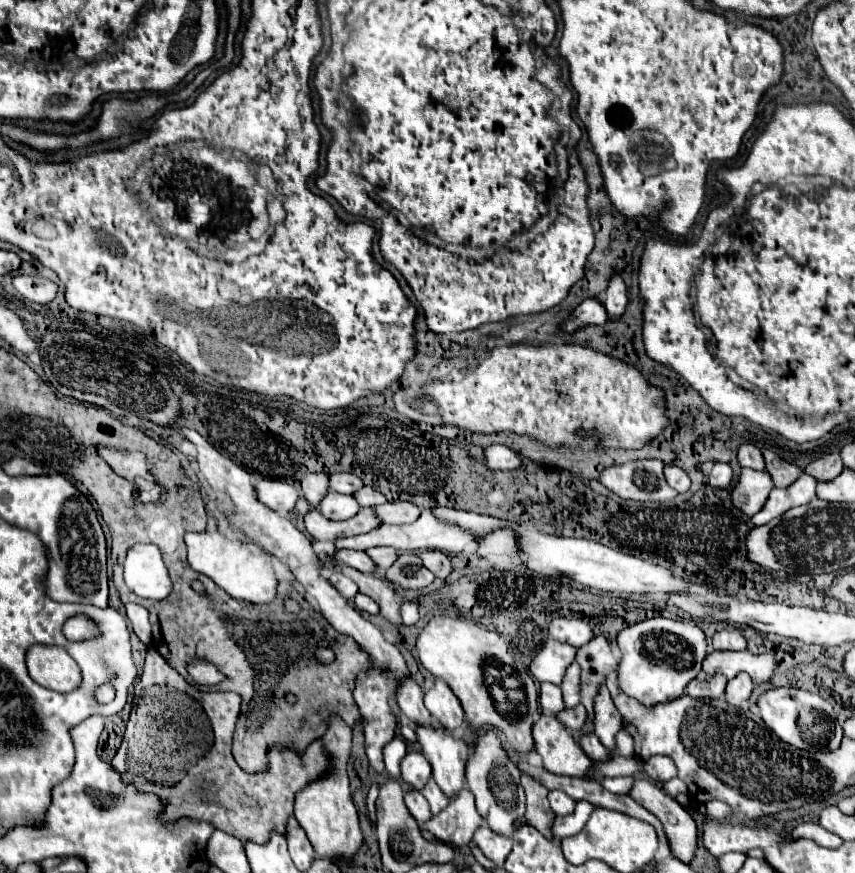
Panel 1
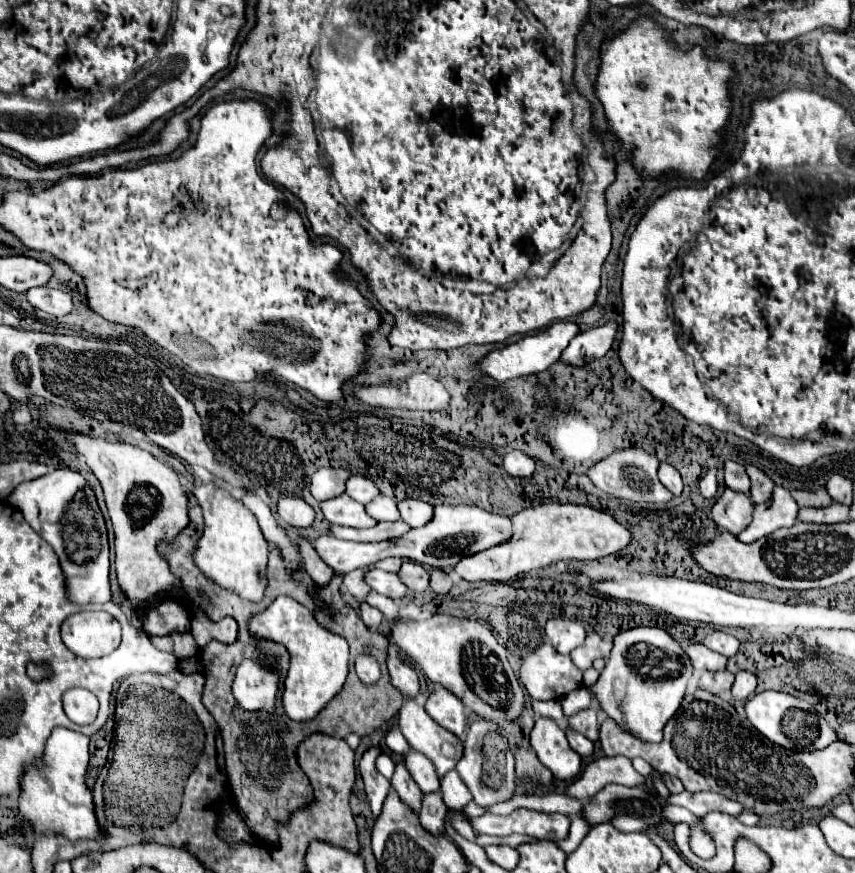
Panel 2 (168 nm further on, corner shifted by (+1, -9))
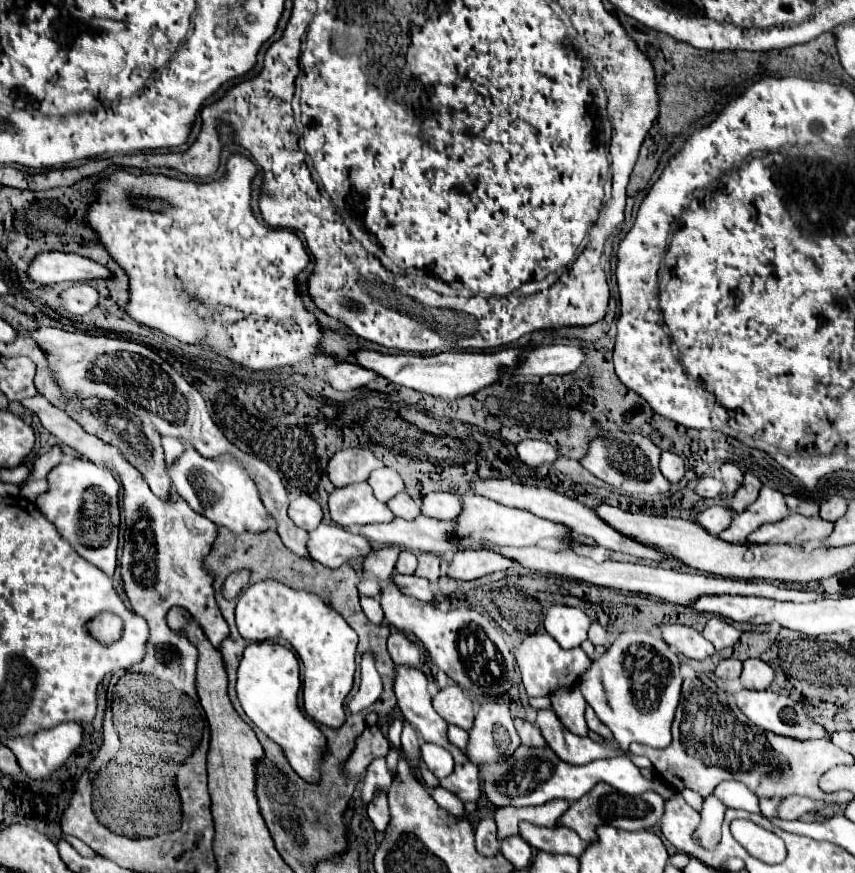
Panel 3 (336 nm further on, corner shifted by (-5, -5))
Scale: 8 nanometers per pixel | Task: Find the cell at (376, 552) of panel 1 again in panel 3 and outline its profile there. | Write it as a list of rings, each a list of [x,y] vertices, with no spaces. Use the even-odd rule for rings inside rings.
[[[401,551],[399,559],[397,559],[397,565],[395,565],[397,573],[411,575],[415,571],[415,567],[417,567],[417,557],[413,553],[409,553],[409,551]]]

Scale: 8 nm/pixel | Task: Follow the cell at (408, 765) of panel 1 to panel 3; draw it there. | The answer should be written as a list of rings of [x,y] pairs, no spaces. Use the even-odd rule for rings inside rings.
[[[423,743],[421,745],[421,755],[423,755],[425,765],[429,767],[429,771],[437,779],[443,779],[453,771],[453,757],[447,749],[443,749],[439,745],[433,745],[433,743]]]

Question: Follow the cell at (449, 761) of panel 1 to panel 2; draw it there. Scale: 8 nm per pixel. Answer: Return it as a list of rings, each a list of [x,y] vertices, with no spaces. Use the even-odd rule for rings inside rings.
[[[405,697],[399,709],[399,727],[411,749],[433,759],[439,777],[455,769],[463,755],[463,743],[451,731],[437,725],[415,699]]]

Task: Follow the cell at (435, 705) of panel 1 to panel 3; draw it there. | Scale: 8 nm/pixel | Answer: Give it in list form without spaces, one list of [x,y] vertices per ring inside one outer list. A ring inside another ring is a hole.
[[[451,685],[451,687],[441,689],[433,697],[433,707],[447,723],[463,727],[465,731],[471,729],[471,723],[473,723],[473,703],[463,695],[461,687]]]

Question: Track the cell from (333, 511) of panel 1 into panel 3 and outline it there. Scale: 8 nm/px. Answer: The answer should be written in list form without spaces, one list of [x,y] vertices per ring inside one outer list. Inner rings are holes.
[[[367,483],[335,489],[329,495],[329,513],[331,519],[341,527],[387,523],[393,519],[387,505],[373,497],[373,491]]]

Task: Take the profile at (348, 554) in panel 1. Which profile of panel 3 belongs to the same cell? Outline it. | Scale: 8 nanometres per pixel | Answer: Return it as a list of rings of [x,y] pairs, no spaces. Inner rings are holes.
[[[393,573],[391,581],[399,587],[399,591],[403,595],[411,595],[415,599],[421,601],[431,601],[433,599],[433,591],[429,589],[429,581],[415,577],[415,575],[401,575],[401,573]]]

